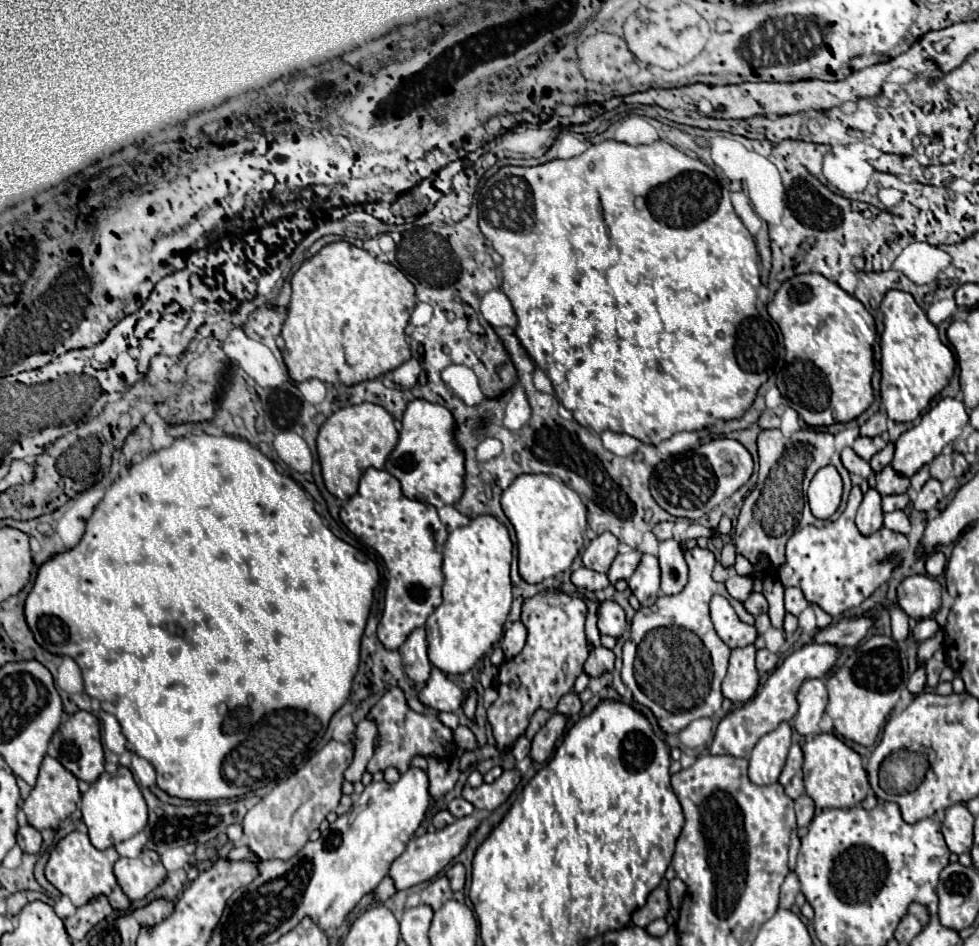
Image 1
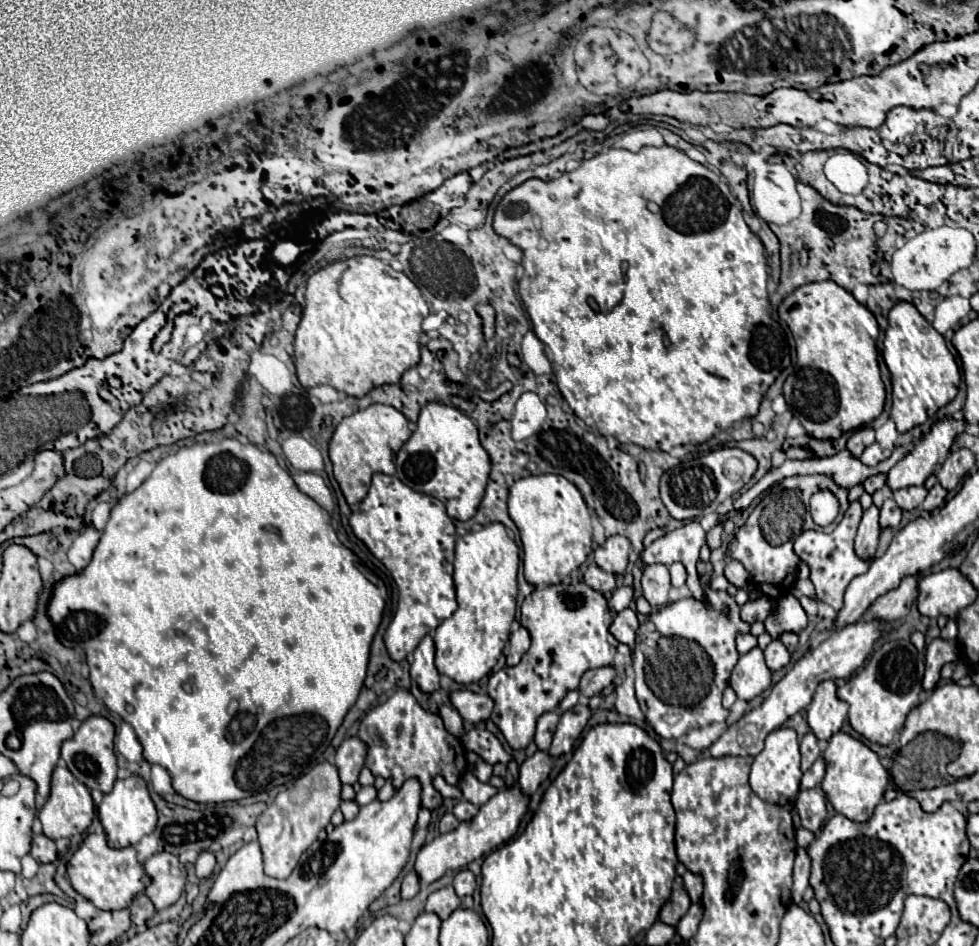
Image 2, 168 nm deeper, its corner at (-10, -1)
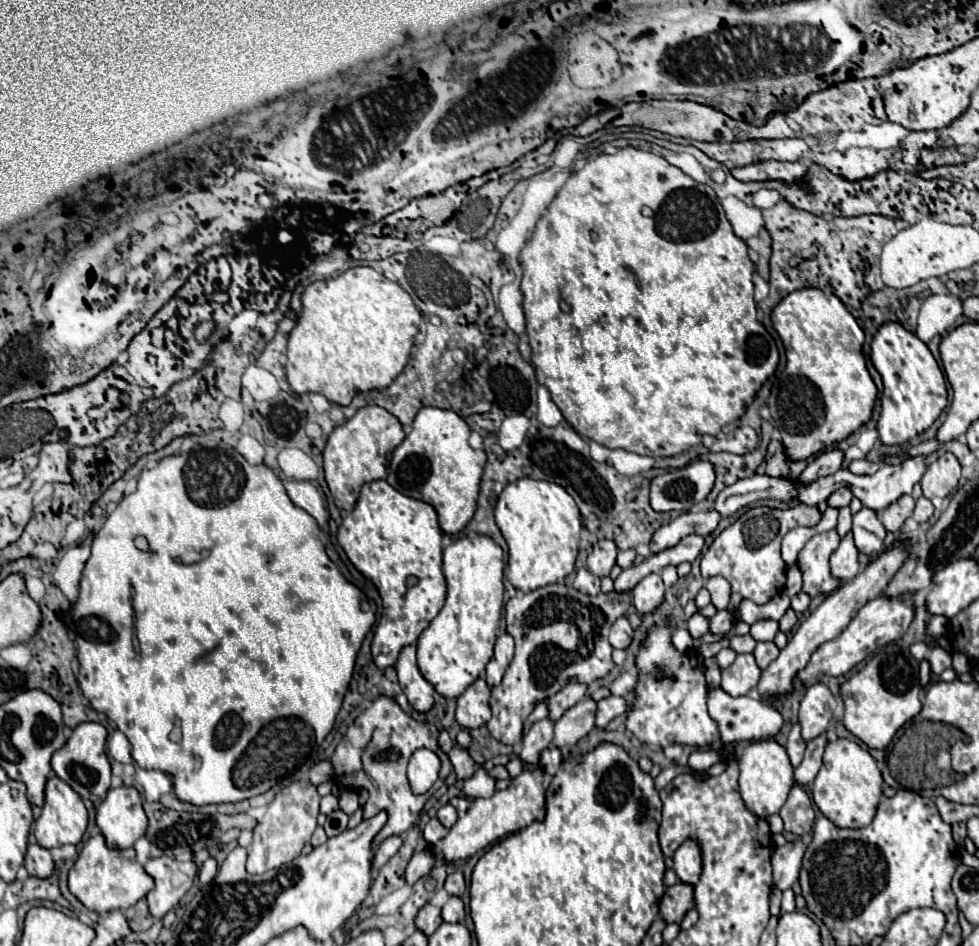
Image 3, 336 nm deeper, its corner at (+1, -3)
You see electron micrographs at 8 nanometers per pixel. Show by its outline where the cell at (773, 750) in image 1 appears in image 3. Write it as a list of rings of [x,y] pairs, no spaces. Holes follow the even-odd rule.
[[[776,739],[752,741],[740,749],[738,765],[740,765],[740,795],[746,807],[758,817],[776,815],[780,807],[786,803],[788,791],[794,785],[792,765],[786,749],[780,743],[776,743]]]

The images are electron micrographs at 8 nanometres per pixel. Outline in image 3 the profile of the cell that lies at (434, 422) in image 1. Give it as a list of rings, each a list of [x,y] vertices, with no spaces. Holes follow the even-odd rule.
[[[422,407],[414,417],[410,435],[406,435],[406,439],[394,449],[390,459],[386,481],[400,493],[430,503],[440,515],[440,527],[444,533],[462,531],[476,509],[486,453],[482,449],[472,449],[468,437],[470,427],[458,413],[438,407]]]

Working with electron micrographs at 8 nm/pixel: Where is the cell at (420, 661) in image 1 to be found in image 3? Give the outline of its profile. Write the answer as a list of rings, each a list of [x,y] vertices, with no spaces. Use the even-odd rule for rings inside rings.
[[[408,645],[402,649],[398,661],[396,661],[396,671],[400,679],[400,687],[406,693],[410,705],[416,711],[428,711],[434,703],[434,687],[422,677],[418,665],[416,665],[416,645]]]

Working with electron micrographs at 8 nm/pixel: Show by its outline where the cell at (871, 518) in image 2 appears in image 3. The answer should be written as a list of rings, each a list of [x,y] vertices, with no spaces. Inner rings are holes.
[[[852,531],[840,541],[840,547],[830,557],[830,569],[834,577],[844,581],[856,577],[856,573],[860,571],[858,551],[856,551],[856,545],[852,543]]]

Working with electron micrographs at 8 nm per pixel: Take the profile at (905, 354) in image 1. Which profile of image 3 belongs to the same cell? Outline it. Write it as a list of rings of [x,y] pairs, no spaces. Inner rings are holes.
[[[896,321],[884,323],[872,339],[872,365],[882,377],[884,393],[881,398],[878,433],[886,445],[906,443],[918,433],[926,431],[948,403],[946,381],[940,365],[932,357],[928,345]]]

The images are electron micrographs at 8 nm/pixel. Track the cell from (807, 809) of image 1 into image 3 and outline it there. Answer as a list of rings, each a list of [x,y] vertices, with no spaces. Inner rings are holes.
[[[794,785],[790,789],[788,801],[780,809],[780,817],[784,821],[784,829],[794,833],[794,835],[804,837],[804,835],[808,835],[812,831],[812,825],[814,825],[812,801],[810,801],[808,793],[800,785]]]

